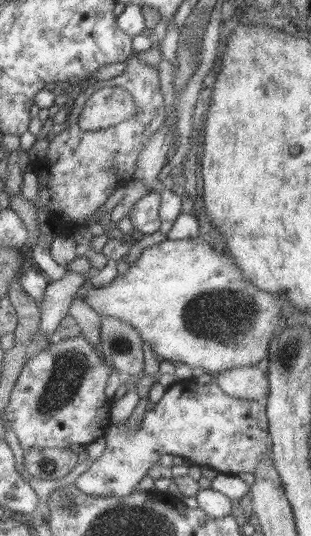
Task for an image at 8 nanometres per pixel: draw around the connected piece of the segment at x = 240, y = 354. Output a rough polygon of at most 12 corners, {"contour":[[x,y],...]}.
{"contour":[[202,238],[81,293],[162,360],[264,365],[279,296]]}

